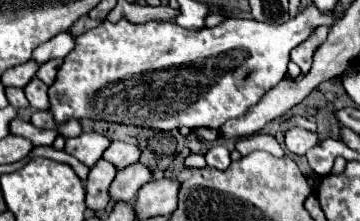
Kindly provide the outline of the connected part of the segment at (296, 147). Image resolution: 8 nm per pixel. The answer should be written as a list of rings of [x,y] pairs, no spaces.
[[[291,128],[285,132],[285,146],[289,152],[303,156],[307,150],[311,150],[319,142],[315,132],[303,130],[303,128]]]

